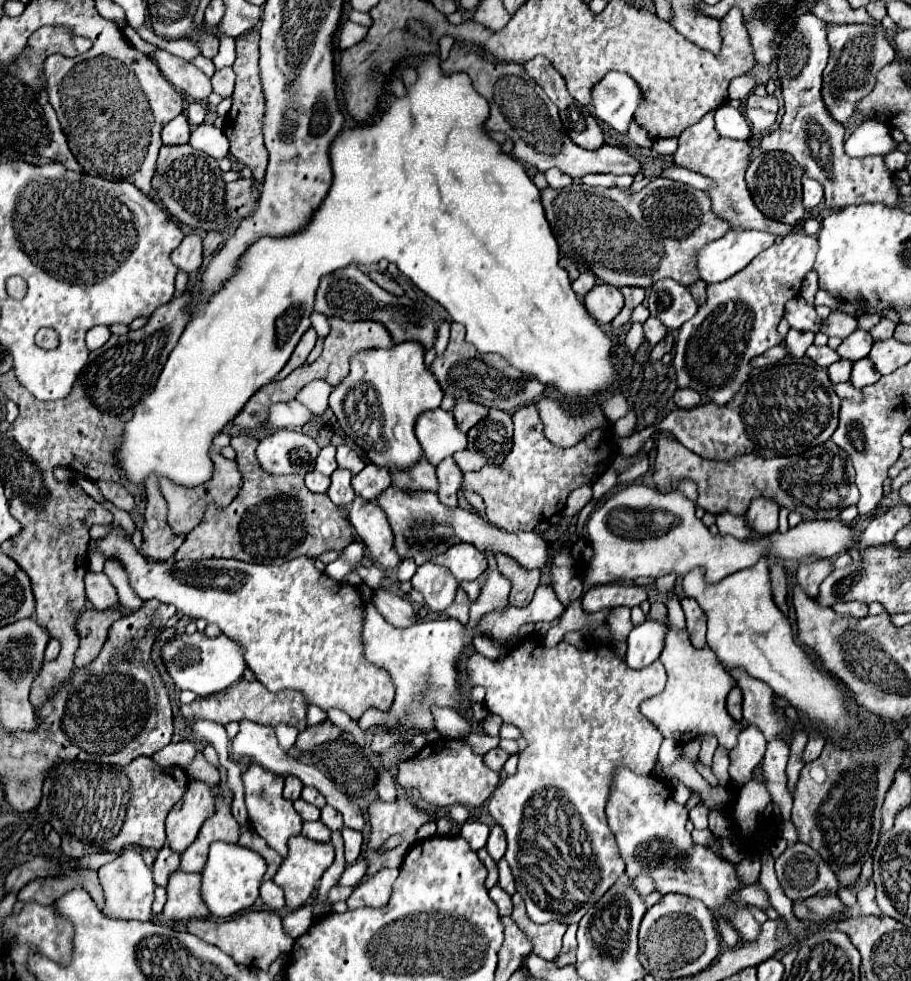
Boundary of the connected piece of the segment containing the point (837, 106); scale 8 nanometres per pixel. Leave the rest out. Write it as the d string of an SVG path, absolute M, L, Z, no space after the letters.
M865 23L829 25L827 39L831 45L831 57L823 71L823 101L827 103L831 117L845 123L855 113L855 103L875 85L877 71L895 59L895 49L881 27Z

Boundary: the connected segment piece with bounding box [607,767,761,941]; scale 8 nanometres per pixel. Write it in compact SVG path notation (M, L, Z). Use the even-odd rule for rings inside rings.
M619 767L617 777L613 781L611 787L611 797L607 803L607 819L609 819L609 827L617 839L619 851L623 855L623 861L627 865L627 875L631 875L631 879L635 879L637 875L649 875L655 885L657 891L667 895L667 893L681 893L693 899L703 901L711 911L721 911L721 915L725 915L731 923L735 923L737 933L745 939L745 941L755 941L761 925L753 919L751 911L747 909L745 903L737 903L731 899L733 891L739 891L741 885L735 877L735 867L727 861L721 861L715 853L711 853L711 849L703 847L703 845L693 845L691 835L685 831L685 823L687 823L687 809L683 805L677 805L673 801L673 789L667 781L657 779L653 775L637 775L633 771L629 771L627 767ZM723 901L733 901L735 903L735 913L729 913L723 909Z

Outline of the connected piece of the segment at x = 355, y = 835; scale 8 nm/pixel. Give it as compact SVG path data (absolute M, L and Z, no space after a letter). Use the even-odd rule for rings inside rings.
M343 827L341 835L343 835L343 841L345 841L345 859L347 859L347 865L353 865L357 861L357 857L361 855L361 843L363 843L361 831L353 831L353 829Z

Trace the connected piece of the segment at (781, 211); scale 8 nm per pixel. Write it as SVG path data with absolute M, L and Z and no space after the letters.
M769 151L769 153L761 153L757 155L749 169L747 169L747 187L753 195L755 205L759 207L759 211L763 211L763 215L787 223L787 225L797 225L803 215L803 191L801 191L801 179L803 179L805 171L803 167L791 157L791 155L783 155L781 151Z

